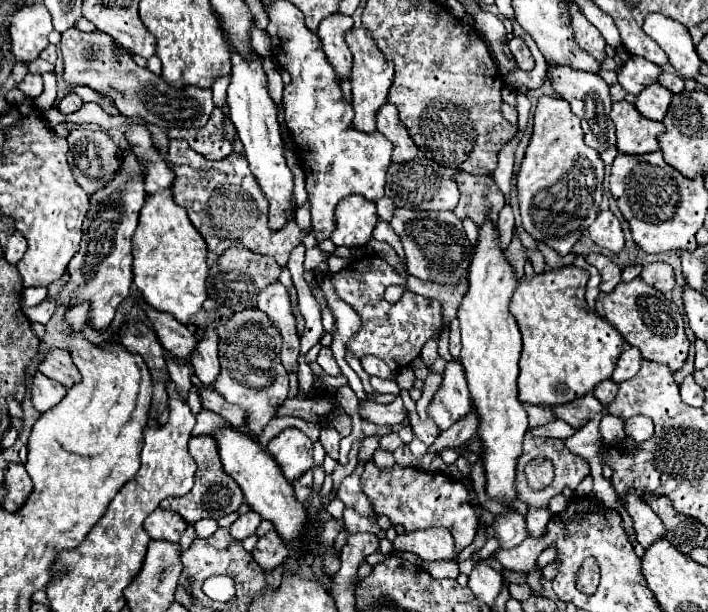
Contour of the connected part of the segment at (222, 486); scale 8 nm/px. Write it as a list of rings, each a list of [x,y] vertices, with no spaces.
[[[207,434],[191,438],[189,440],[189,454],[197,462],[193,490],[189,494],[181,496],[181,498],[165,498],[161,502],[161,508],[177,512],[187,524],[195,524],[195,522],[199,522],[203,518],[219,520],[219,518],[235,512],[243,504],[243,494],[241,494],[241,488],[237,486],[237,482],[231,476],[225,474],[225,470],[221,466],[221,460],[219,460],[215,438],[207,436]]]

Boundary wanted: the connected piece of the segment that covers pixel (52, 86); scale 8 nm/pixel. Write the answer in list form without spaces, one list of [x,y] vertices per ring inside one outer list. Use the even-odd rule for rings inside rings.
[[[44,73],[42,78],[44,81],[44,90],[41,96],[35,100],[35,105],[39,110],[45,111],[53,106],[57,96],[57,87],[54,73]]]

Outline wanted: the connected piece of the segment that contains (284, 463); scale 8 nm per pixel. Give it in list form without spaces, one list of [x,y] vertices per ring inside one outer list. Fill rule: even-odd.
[[[285,428],[267,444],[267,450],[289,482],[313,468],[313,442],[297,428]]]

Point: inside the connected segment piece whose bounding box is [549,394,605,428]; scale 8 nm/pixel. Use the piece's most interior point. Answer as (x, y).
(575, 413)

